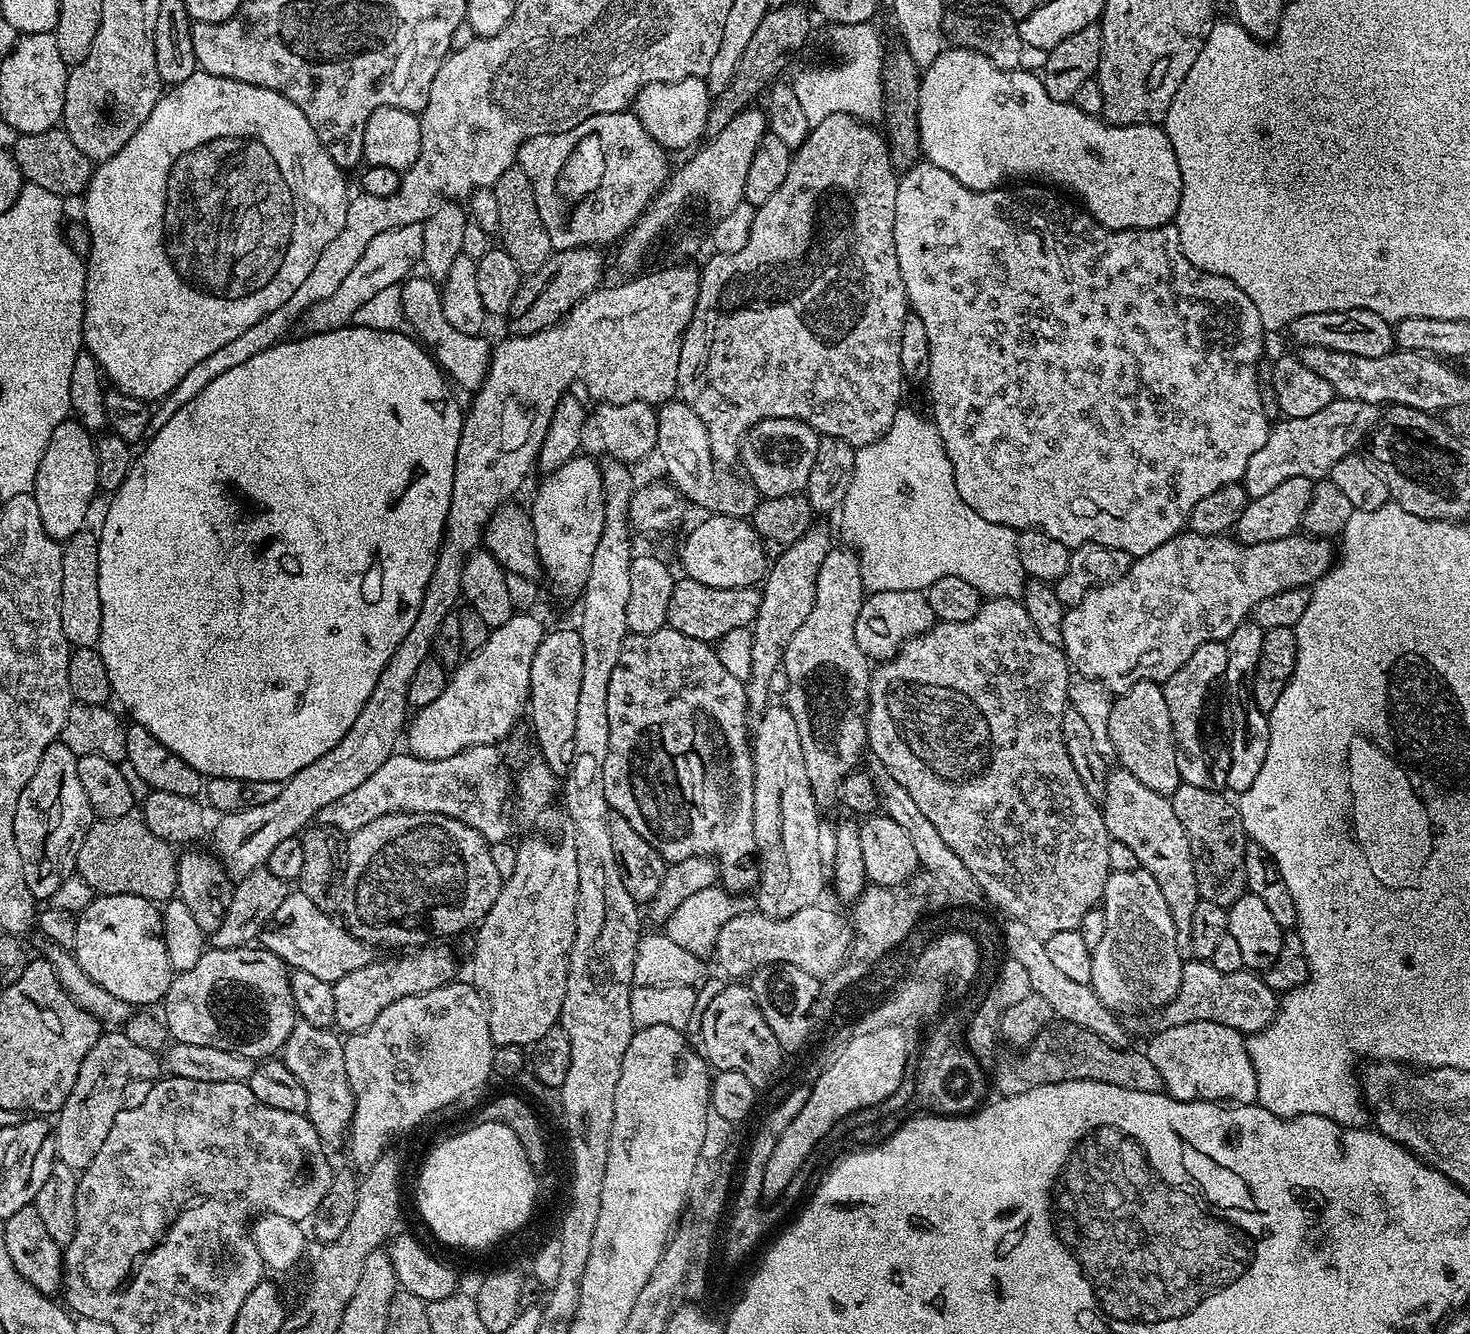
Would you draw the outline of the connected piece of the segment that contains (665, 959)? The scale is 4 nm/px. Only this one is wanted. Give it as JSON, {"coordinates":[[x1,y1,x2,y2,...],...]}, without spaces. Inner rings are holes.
{"coordinates":[[662,932,643,935,635,954,633,977,630,986,630,1024,635,1032,640,1032,647,1026,666,1025,671,1028,685,1029,689,1019,696,1014,698,1008,697,996,708,979,704,966,705,961,690,954]]}

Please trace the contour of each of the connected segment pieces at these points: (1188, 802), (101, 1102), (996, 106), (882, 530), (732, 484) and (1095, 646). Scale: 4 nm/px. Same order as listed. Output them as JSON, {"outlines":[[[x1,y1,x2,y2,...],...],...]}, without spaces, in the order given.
{"outlines":[[[1181,782,1170,799,1174,806,1174,814,1178,814,1178,822,1182,822,1192,847,1192,861,1200,899,1218,902,1218,906,1228,909,1246,891,1244,879,1246,837,1239,807,1233,801,1231,804,1223,791,1222,793,1216,791,1215,787,1203,788]],[[108,1030,101,1034,98,1042,90,1046,90,1054,82,1058,74,1090,70,1090,70,1098,66,1098,55,1117,57,1161,73,1170,83,1170,90,1166,90,1162,94,1162,94,1154,98,1154,98,1149,106,1142,114,1118,123,1108,121,1090,127,1082,138,1079,155,1081,161,1072,161,1057,130,1042,124,1031]],[[949,47,936,59,929,68,923,69,919,77,920,97,917,99,918,130,920,131,920,150,927,163,938,166,938,170,946,170,946,174,954,174,962,186,975,192,991,192,1005,182,1003,180,1016,180,1021,176,1021,181,1028,182,1033,176,1033,181,1043,182,1057,189,1069,188,1076,192,1075,199,1094,217,1104,228,1118,230,1146,230,1147,228,1161,228,1164,224,1175,221,1178,202,1182,198,1182,170,1178,170,1178,158,1174,158,1174,146,1170,146,1170,138,1164,133,1163,127,1158,124,1110,124,1100,116,1091,116,1071,102,1058,102,1046,94,1046,86,1041,82,1039,75,1034,71,1013,70,999,68,982,54,965,48]],[[908,406,894,414,894,422,882,438,856,449,854,478,850,478,850,490,846,490,838,516,844,519,840,524,844,531,843,543,858,553,862,582,869,593,886,590,924,592,938,582,938,578,957,576,966,578,966,582,977,588,984,598,1020,600,1024,595,1026,573,1018,558,1017,529,986,522,982,514,974,514,974,510,962,502,962,494,958,494,954,482,952,463,942,438,936,433,935,423,928,418,923,420]],[[673,398,659,405,656,425,656,452,668,471,667,479,679,490,685,501,692,503,693,500,698,507,705,508,703,511,708,514,751,517,758,503,756,487,747,479,739,480,736,476,719,476,716,473,717,465,714,463,706,426,688,404]],[[1190,530,1171,536,1158,550,1133,559,1130,570,1117,580,1092,588,1082,602,1071,605,1062,622,1062,647,1068,663,1079,675,1103,682,1113,694,1125,692,1143,680,1163,682,1194,654,1202,642,1228,641,1230,634,1251,617,1262,598,1282,590,1315,585,1334,563,1334,544,1323,536,1297,534,1274,542,1242,544,1228,534,1203,536]]]}

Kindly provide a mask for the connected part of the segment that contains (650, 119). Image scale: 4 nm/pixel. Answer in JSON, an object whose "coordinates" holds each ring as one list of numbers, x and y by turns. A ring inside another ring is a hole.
{"coordinates":[[691,76,690,78,682,78,678,82,646,84,644,89,635,98,634,111,636,117,642,122,642,126,646,126,650,138,658,141,665,150,688,147,688,149,691,149,705,139,703,131,706,127,707,110,712,102,713,97,709,95,705,81,699,76]]}

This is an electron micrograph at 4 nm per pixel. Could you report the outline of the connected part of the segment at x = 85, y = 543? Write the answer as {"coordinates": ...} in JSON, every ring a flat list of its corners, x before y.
{"coordinates":[[81,530,62,547,62,594,60,595,60,617,62,634,66,634,73,649,96,648,100,642,102,626,102,602,98,598,98,546,100,541,95,531]]}

